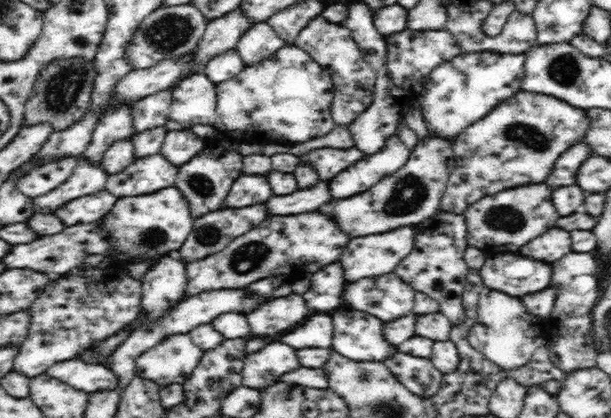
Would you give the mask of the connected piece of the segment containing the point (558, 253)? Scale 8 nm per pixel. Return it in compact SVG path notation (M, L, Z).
M552 228L518 250L520 256L528 256L542 262L556 262L568 252L572 252L572 236L562 228Z

